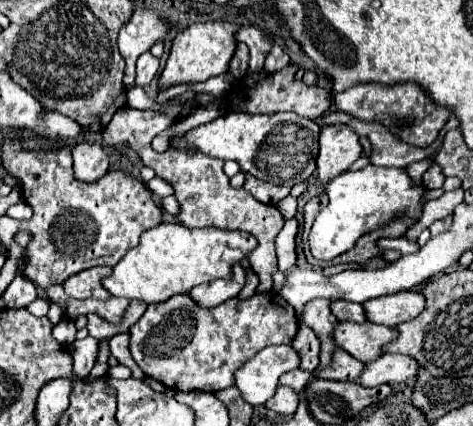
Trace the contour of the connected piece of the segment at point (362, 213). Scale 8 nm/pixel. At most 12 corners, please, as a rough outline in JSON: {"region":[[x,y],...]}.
{"region":[[404,168],[332,178],[308,242],[316,260],[402,216],[422,216]]}

